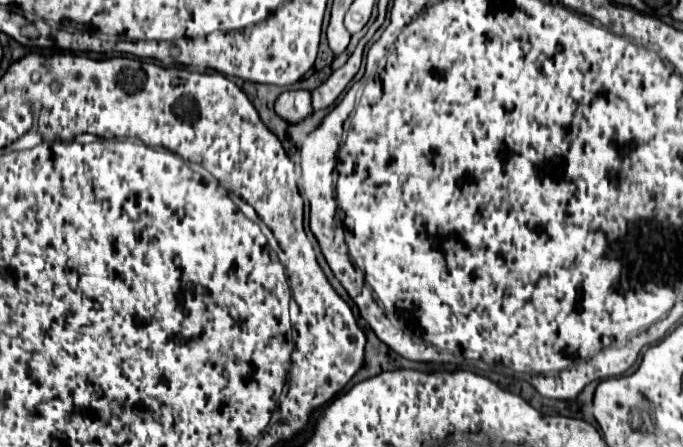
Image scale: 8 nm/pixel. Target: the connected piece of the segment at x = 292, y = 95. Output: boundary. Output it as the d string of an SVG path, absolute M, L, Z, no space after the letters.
M284 91L278 99L276 99L276 113L280 117L284 117L286 121L292 123L300 123L304 117L308 117L312 113L310 107L310 91Z

